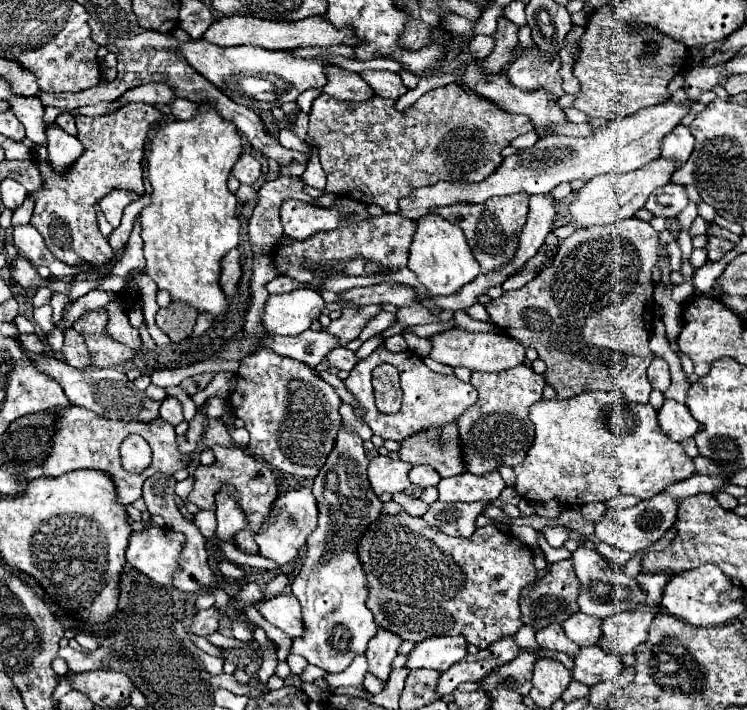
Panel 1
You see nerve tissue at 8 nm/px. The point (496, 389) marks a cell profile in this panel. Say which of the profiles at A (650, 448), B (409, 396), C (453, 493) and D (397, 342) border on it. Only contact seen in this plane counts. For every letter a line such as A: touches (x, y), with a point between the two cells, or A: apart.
A: touches (533, 432)
B: touches (474, 402)
C: touches (480, 474)
D: apart

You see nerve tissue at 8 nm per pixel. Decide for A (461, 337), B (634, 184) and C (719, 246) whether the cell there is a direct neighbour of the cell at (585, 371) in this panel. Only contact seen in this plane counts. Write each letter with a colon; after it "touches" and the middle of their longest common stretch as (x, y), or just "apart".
A: touches (512, 338)
B: touches (607, 224)
C: apart

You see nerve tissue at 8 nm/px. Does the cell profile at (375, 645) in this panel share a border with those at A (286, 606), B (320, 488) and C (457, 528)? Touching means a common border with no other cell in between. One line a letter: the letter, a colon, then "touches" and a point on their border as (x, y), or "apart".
A: apart
B: touches (370, 639)
C: apart

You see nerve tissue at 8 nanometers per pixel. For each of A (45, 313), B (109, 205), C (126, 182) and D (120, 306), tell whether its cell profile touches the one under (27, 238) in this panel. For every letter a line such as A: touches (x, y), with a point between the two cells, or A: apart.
A: apart
B: apart
C: touches (46, 245)
D: apart

